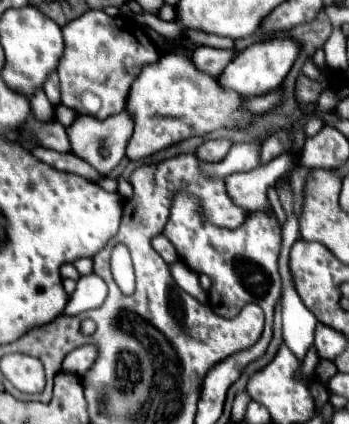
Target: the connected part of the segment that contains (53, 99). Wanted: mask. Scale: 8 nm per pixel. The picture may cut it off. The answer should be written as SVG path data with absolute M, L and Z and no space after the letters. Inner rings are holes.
M51 72L51 76L45 80L43 92L47 94L47 98L53 106L59 104L59 78L57 78L57 72Z

